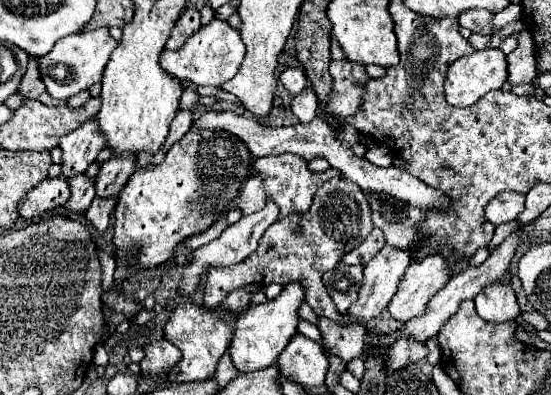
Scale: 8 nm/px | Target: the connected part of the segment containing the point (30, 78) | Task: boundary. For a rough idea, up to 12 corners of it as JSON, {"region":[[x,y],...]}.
{"region":[[35,59],[27,65],[27,73],[17,89],[25,99],[37,99],[47,106],[66,105],[53,99],[35,67]]}

